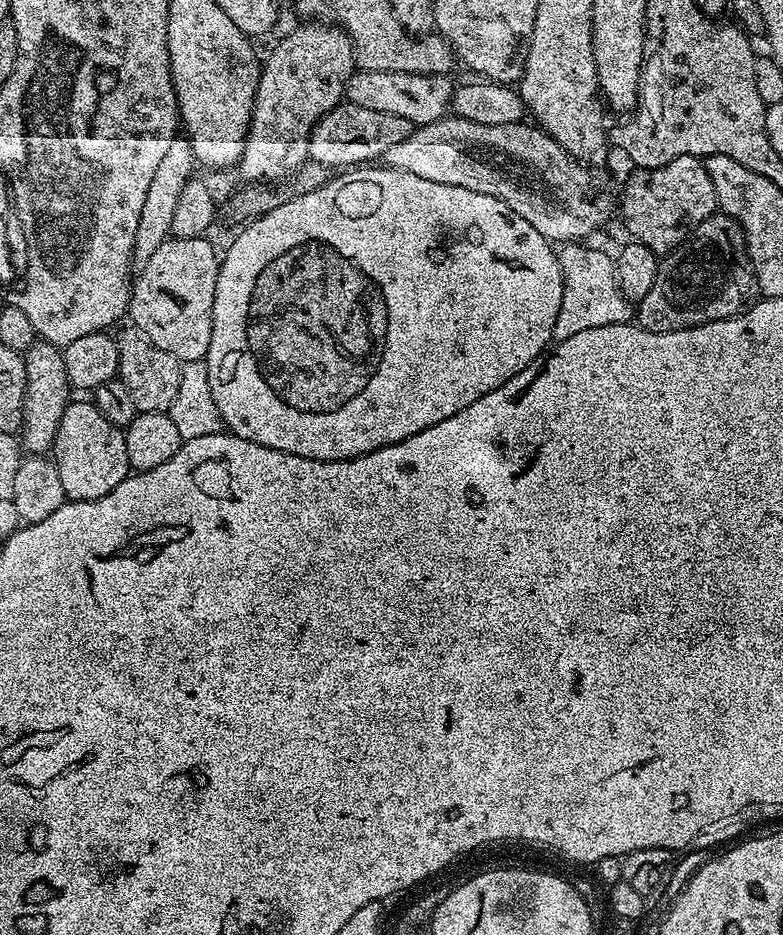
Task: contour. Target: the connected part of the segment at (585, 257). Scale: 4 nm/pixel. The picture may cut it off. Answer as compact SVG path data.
M564 242L559 245L558 255L560 257L560 269L562 270L562 310L558 310L558 322L554 322L554 330L552 331L553 341L565 340L574 334L582 334L582 330L594 330L598 326L614 326L615 324L626 324L633 319L634 308L628 299L622 294L622 290L618 286L618 278L616 277L616 266L611 255L607 256L600 248L591 248L588 242Z

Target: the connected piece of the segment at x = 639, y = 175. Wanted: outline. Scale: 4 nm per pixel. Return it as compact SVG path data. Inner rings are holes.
M683 156L674 158L674 162L666 162L666 166L657 168L636 168L628 176L624 184L624 197L619 197L618 212L624 215L624 224L633 241L650 246L658 254L667 254L679 248L685 240L708 216L717 211L714 182L710 182L710 174L706 174L706 166L699 156Z

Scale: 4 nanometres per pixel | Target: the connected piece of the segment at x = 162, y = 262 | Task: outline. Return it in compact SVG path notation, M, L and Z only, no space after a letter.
M169 238L154 250L150 262L135 273L127 315L154 346L174 354L181 362L204 360L210 346L214 290L218 286L221 257L208 238Z

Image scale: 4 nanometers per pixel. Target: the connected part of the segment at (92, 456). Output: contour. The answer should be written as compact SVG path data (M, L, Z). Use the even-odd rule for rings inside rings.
M88 398L73 399L66 406L62 422L58 422L54 459L68 500L102 498L130 474L123 431L117 424L110 423L106 414Z

